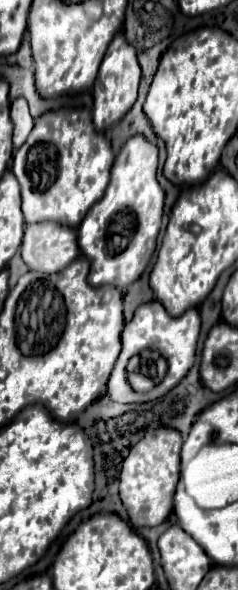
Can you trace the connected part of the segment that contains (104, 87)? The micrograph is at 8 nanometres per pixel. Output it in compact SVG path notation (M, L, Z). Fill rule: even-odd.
M118 32L114 36L114 40L108 46L108 52L102 60L98 78L94 82L94 110L92 110L92 118L94 118L94 126L96 130L106 130L108 126L112 126L114 122L118 122L136 102L138 96L138 84L140 84L140 64L138 64L138 56L134 46L130 46L124 38L122 32Z

